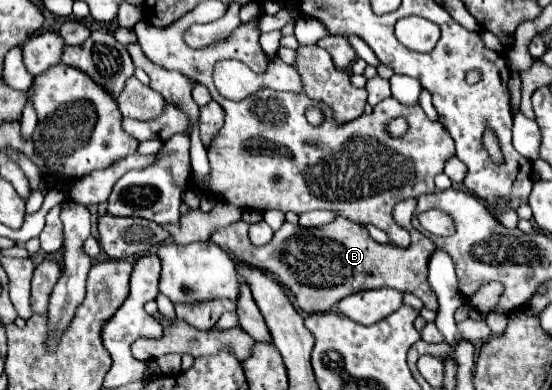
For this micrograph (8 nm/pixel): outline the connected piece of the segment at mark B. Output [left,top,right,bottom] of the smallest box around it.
[210,218,436,314]

